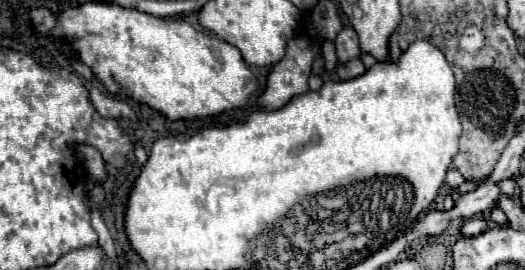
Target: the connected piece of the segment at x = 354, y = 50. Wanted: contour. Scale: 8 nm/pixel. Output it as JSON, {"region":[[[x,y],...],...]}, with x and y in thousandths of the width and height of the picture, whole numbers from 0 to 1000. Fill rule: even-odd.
{"region":[[[657,100],[642,144],[638,144],[638,174],[642,174],[642,211],[650,233],[661,233],[665,219],[680,219],[680,204],[688,204],[688,174],[684,174],[684,137],[669,100]]]}

